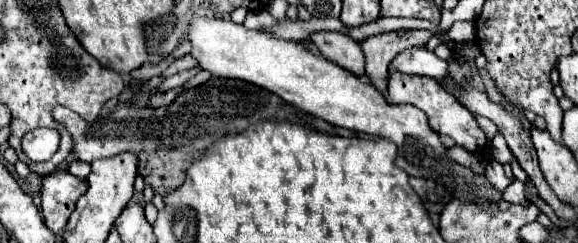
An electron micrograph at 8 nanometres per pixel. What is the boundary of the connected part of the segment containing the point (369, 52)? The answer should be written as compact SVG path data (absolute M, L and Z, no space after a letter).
M394 31L394 33L380 33L364 39L360 47L366 57L366 75L370 77L370 83L378 91L386 93L388 89L386 73L390 61L398 53L414 45L426 45L432 35L434 35L432 31Z

